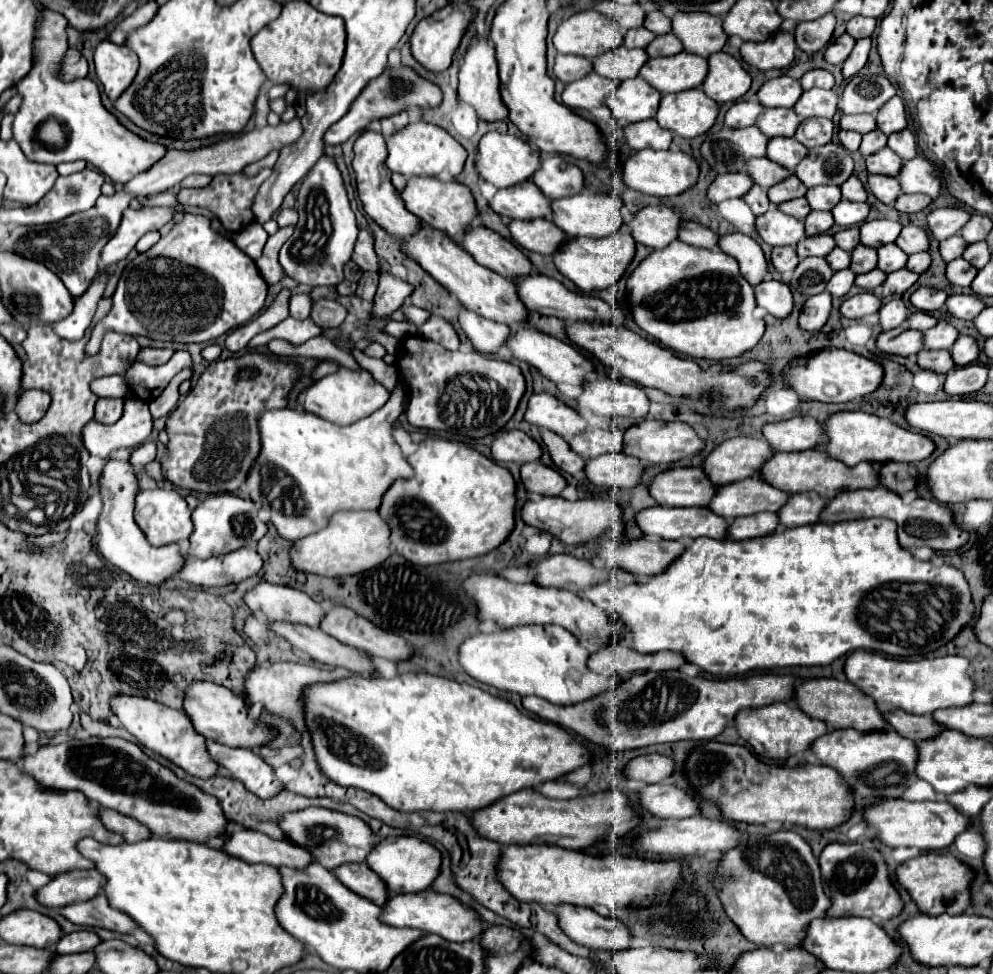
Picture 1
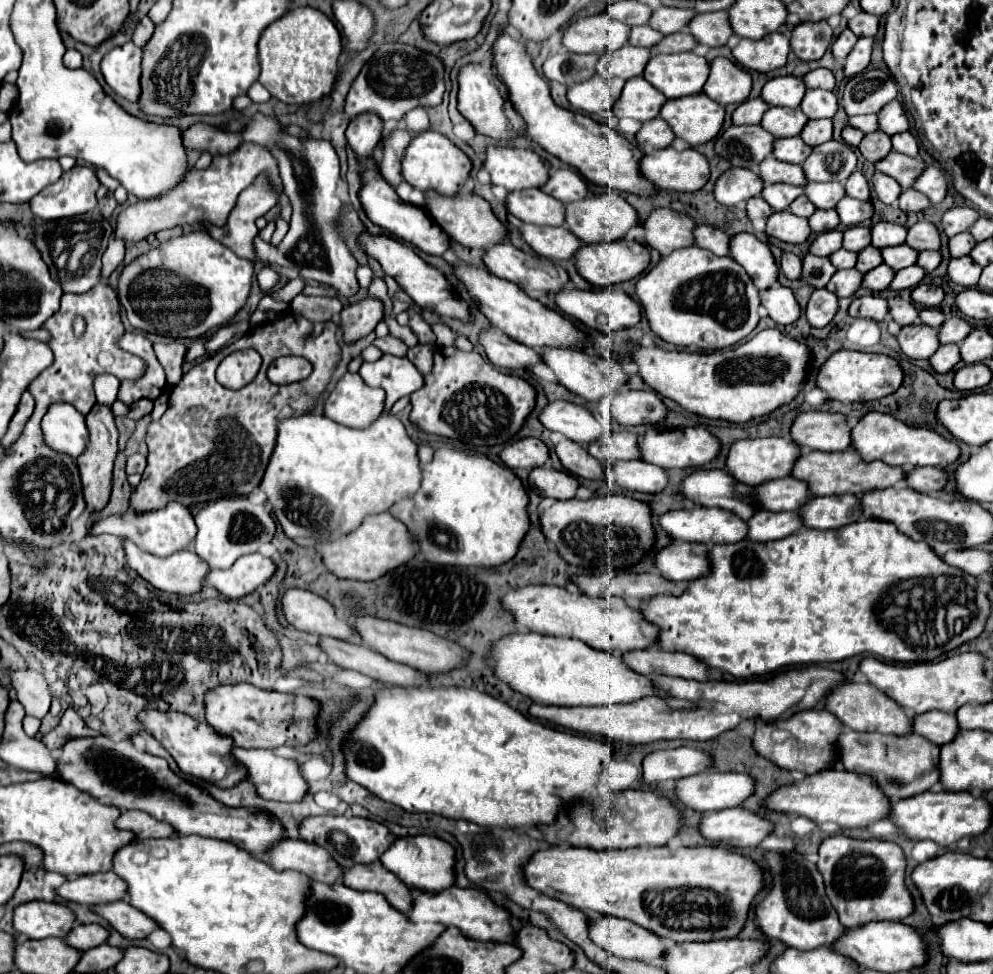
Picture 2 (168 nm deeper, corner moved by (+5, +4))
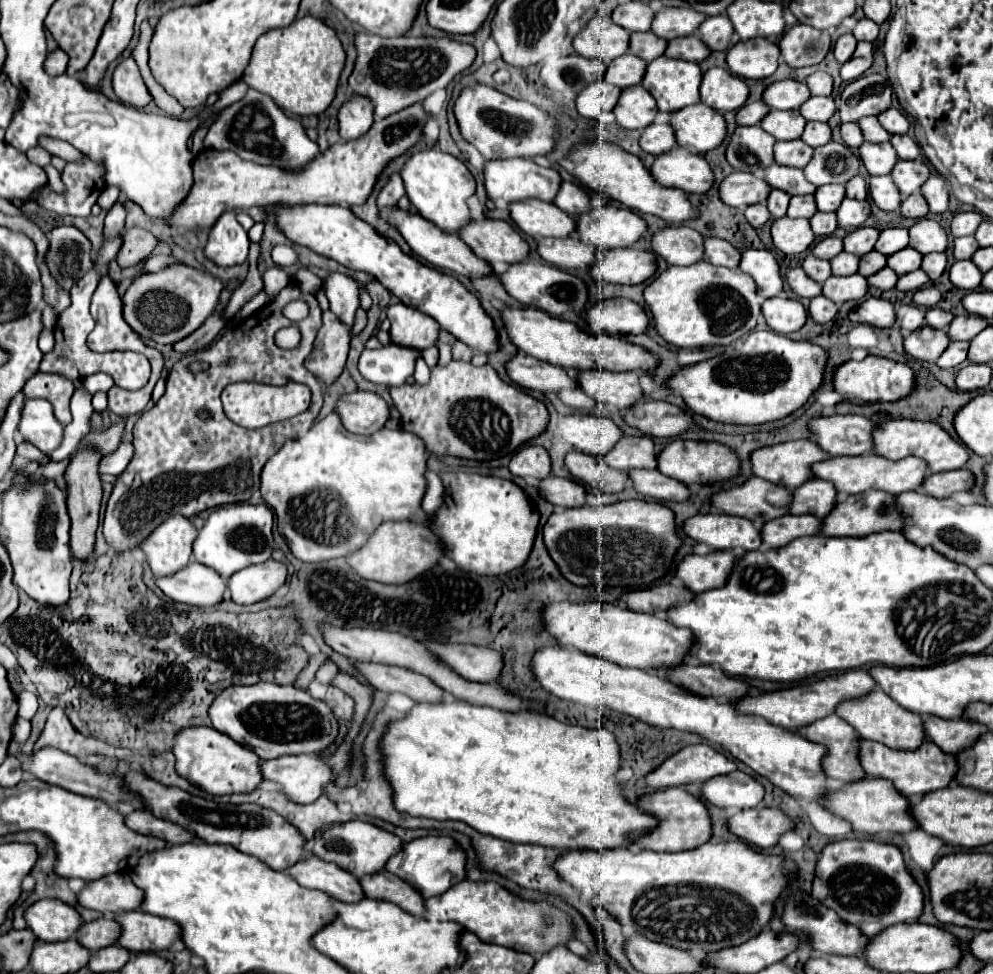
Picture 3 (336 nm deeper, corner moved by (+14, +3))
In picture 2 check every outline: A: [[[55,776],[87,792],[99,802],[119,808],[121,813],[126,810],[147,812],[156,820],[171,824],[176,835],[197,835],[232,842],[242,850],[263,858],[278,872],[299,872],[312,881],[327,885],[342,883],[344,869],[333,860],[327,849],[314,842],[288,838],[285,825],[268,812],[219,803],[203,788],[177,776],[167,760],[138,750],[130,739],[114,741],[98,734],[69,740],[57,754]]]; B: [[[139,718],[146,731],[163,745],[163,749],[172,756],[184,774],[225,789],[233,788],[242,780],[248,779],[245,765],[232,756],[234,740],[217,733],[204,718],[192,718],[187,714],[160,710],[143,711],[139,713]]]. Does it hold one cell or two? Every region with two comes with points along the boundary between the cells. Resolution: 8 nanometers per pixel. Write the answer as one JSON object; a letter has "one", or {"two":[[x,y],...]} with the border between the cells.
{"A":{"two":[[287,837],[281,839],[262,857]]},"B":"one"}

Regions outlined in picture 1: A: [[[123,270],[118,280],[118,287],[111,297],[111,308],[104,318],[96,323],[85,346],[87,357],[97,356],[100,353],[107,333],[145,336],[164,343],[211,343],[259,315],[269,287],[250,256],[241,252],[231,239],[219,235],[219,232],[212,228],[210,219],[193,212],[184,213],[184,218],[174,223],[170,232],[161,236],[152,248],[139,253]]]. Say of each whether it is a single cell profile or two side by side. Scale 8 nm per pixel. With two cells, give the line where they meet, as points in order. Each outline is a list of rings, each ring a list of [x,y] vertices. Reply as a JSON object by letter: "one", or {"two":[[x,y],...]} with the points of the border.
{"A":"one"}

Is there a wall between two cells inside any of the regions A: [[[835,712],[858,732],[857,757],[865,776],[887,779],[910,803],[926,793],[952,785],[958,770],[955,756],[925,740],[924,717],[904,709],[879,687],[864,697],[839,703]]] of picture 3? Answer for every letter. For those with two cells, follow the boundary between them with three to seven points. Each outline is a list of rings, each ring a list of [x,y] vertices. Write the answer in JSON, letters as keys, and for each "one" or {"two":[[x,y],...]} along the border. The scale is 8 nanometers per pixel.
{"A":{"two":[[859,738],[882,742],[894,749],[912,749],[925,740]]}}

